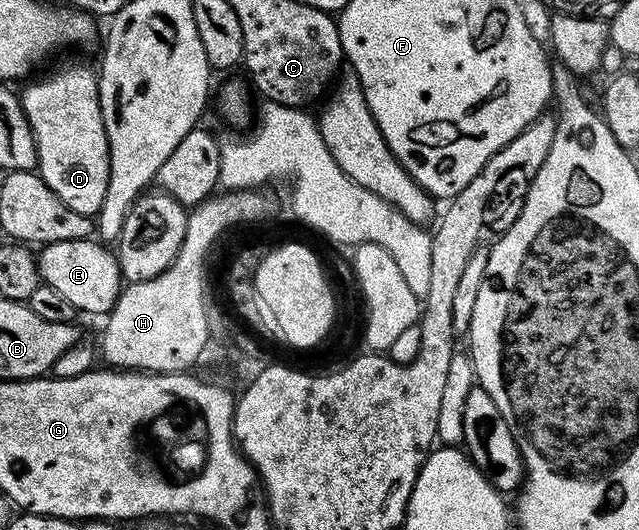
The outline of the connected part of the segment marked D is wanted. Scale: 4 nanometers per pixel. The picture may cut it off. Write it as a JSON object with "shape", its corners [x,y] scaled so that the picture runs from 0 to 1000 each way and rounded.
{"shape":[[[138,128],[106,132],[94,138],[91,143],[78,145],[77,151],[66,153],[64,158],[50,158],[39,174],[34,174],[34,194],[38,211],[44,219],[44,236],[50,240],[50,257],[56,262],[59,328],[69,338],[72,351],[78,351],[78,358],[85,358],[85,366],[91,374],[97,374],[97,381],[103,381],[103,389],[110,389],[110,396],[122,396],[122,404],[128,404],[130,408],[149,409],[152,406],[150,398],[155,402],[163,391],[172,313],[169,311],[169,262],[166,260],[163,225],[160,223],[160,208],[156,206],[156,162],[146,130],[144,136]]]}

